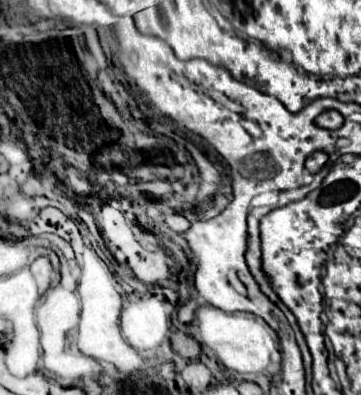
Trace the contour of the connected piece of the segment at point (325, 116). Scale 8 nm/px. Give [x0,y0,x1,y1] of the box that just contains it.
[316,110,344,130]

